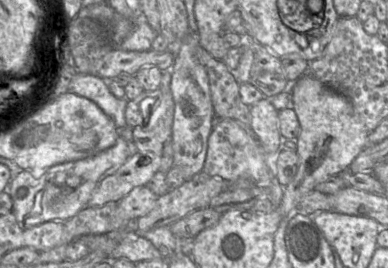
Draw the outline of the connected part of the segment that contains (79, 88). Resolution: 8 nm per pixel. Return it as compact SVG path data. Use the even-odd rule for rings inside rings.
M76 73L70 81L69 92L93 101L113 120L118 130L127 127L124 112L128 101L113 96L106 80L93 74Z

